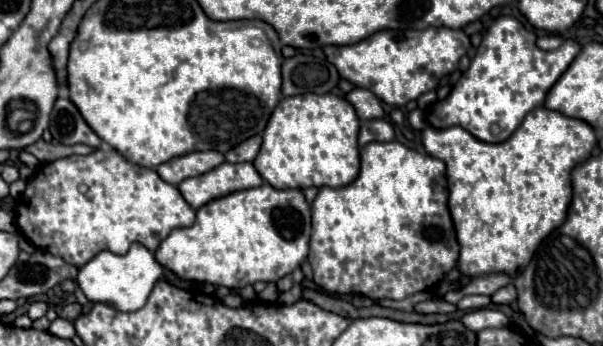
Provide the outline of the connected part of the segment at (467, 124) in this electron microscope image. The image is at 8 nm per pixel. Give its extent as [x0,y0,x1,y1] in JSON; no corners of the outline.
[427,17,579,143]

